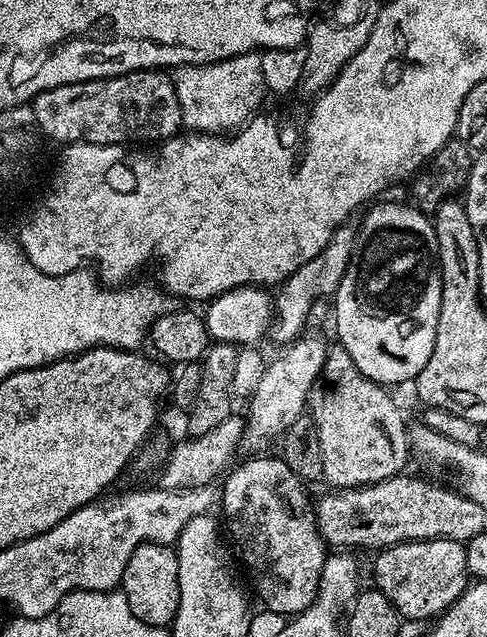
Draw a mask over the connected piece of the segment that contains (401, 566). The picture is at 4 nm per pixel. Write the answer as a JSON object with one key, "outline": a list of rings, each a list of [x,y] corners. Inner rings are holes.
{"outline":[[[409,540],[406,544],[393,544],[389,548],[382,548],[376,556],[372,583],[378,592],[387,596],[399,616],[406,621],[432,621],[445,609],[450,608],[467,587],[467,558],[464,543],[460,540]]]}

